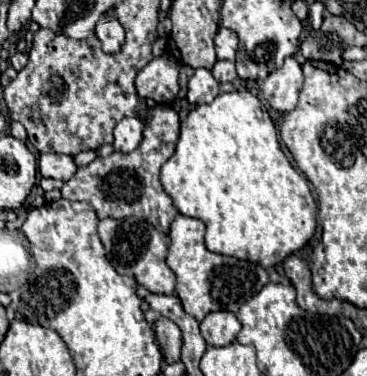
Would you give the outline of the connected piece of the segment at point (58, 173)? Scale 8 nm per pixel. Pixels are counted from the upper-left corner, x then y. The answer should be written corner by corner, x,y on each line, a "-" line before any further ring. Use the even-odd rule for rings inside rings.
42,153
38,159
38,169
42,177
52,177
60,181
68,181
76,173
74,159
70,155
58,153

